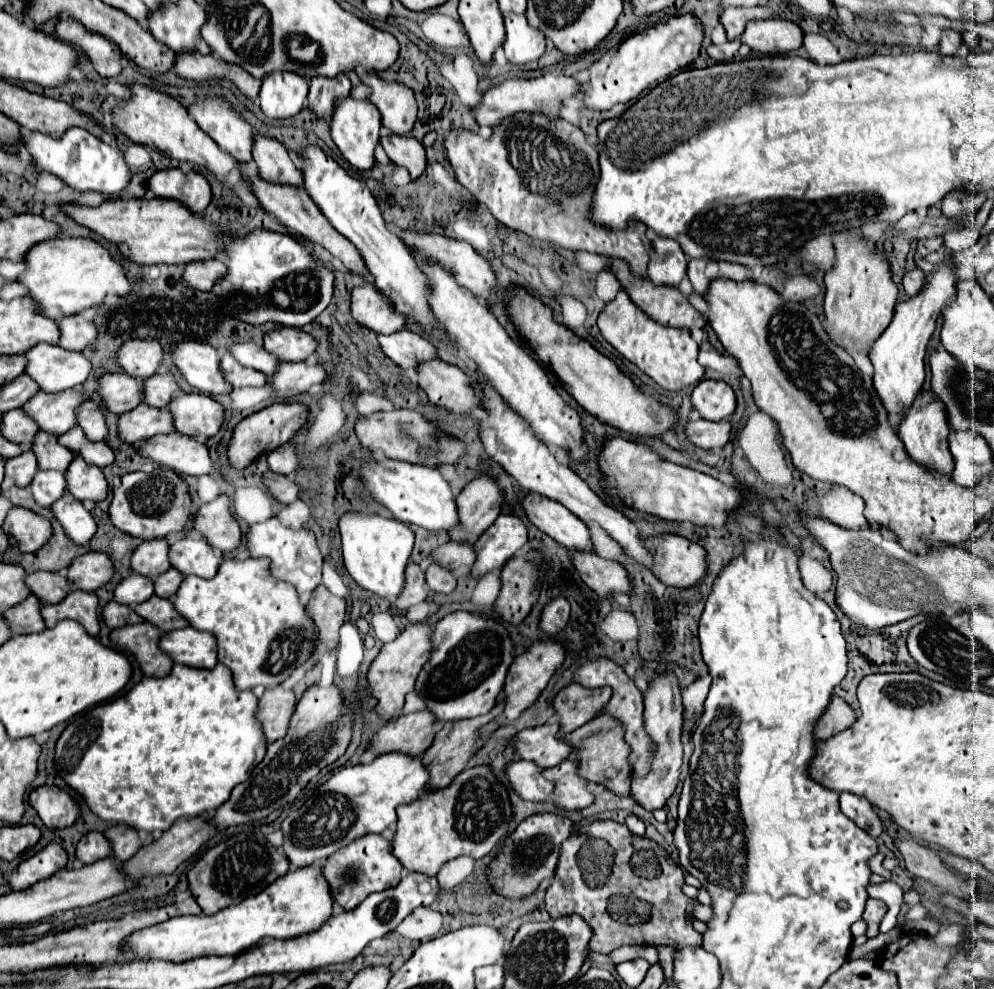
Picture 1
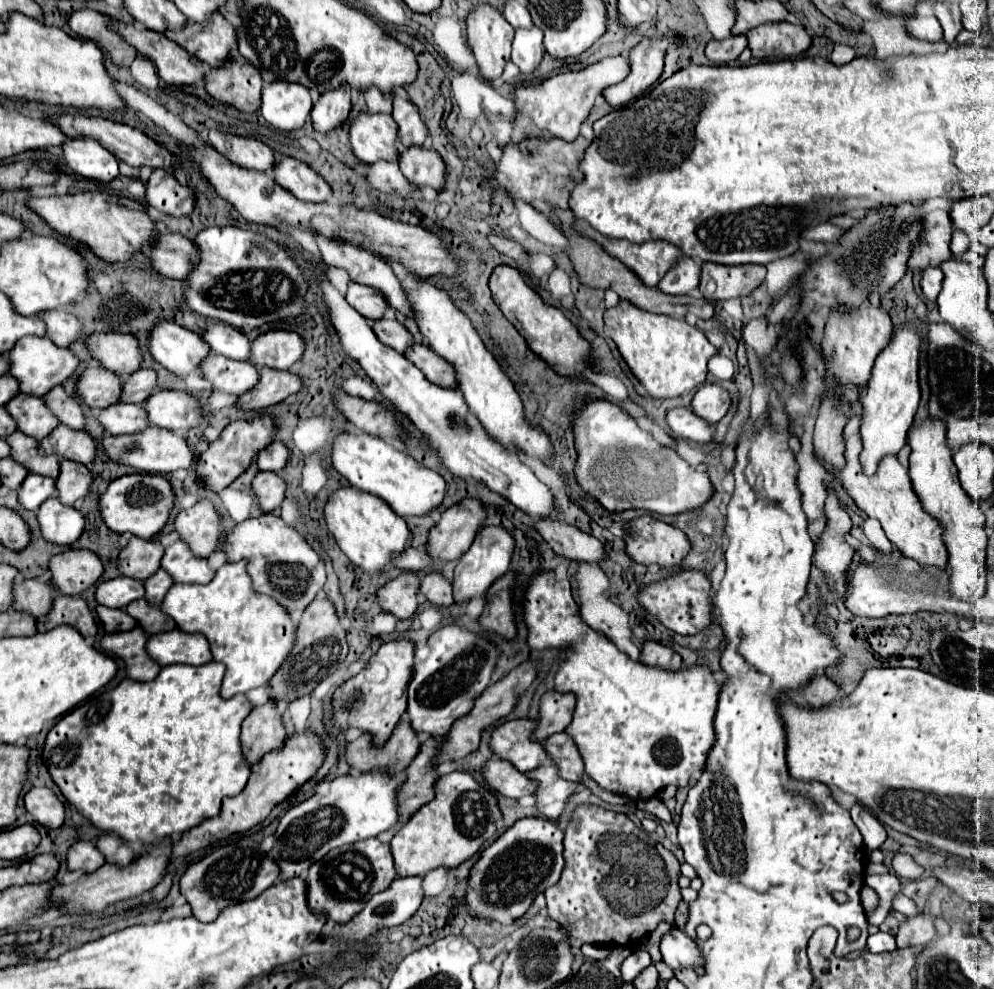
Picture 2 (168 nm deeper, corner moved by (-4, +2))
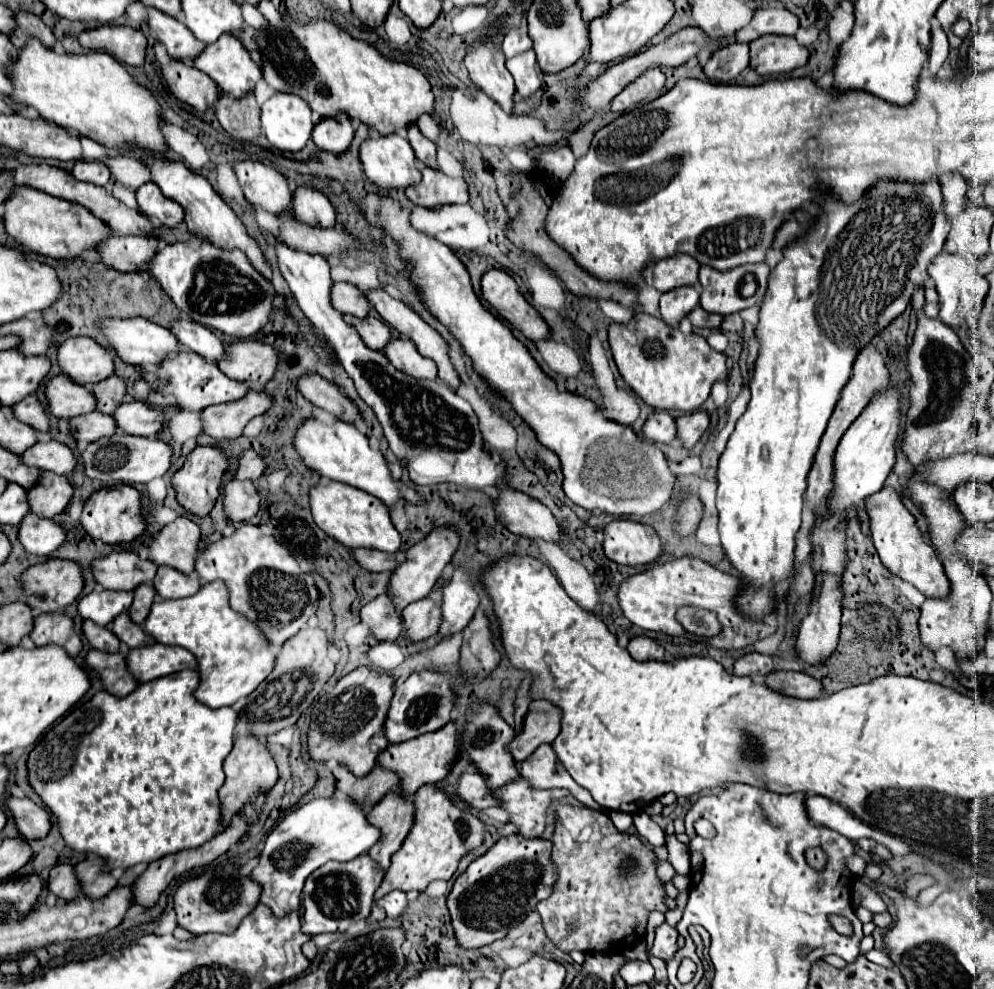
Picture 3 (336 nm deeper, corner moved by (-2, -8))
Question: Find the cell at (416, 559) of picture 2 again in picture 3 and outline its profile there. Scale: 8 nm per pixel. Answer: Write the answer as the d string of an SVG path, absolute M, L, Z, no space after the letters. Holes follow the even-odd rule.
M356 549L354 551L354 559L368 571L394 571L398 567L398 561L392 553L374 553L374 551L368 551L368 549Z

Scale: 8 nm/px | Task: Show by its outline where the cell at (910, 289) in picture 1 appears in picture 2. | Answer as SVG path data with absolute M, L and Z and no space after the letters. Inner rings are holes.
M928 267L928 269L922 273L920 285L922 285L924 299L936 301L938 293L940 293L940 289L942 289L942 279L944 279L944 275L942 275L940 267Z

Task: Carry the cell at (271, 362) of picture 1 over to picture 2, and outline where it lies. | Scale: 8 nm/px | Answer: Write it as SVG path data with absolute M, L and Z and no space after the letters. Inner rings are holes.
M214 321L212 327L206 327L200 337L204 339L204 343L210 345L210 349L218 355L224 355L228 359L236 359L236 361L248 361L250 357L250 339L240 333L238 329L234 329L232 325Z

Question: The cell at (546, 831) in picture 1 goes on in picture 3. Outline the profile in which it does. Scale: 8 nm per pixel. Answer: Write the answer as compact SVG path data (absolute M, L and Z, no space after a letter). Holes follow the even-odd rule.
M518 833L502 837L482 857L470 863L466 873L454 881L448 895L448 909L458 943L464 949L476 949L506 937L542 899L552 895L556 879L552 841L540 837L528 839Z

